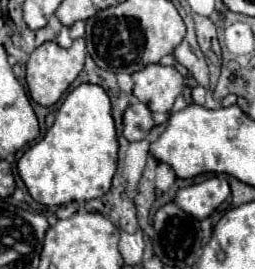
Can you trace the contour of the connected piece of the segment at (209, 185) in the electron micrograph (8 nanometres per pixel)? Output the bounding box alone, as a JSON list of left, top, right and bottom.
[174,177,230,219]

